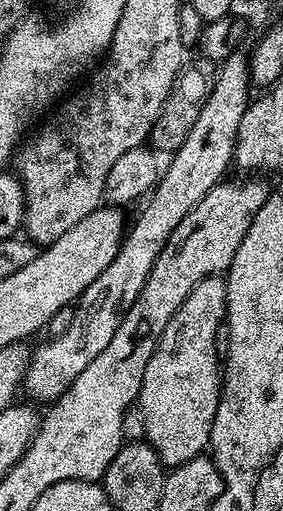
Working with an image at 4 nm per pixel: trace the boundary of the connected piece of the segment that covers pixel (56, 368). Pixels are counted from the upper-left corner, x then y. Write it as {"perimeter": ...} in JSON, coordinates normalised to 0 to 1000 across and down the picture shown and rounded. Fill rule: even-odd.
{"perimeter":[[[845,98],[781,119],[756,151],[749,184],[735,184],[735,200],[721,200],[707,231],[693,231],[664,270],[650,270],[650,286],[597,307],[601,323],[590,329],[583,323],[558,358],[498,401],[502,417],[435,460],[410,505],[382,513],[367,536],[353,536],[353,544],[339,544],[339,552],[325,552],[325,560],[311,560],[311,568],[297,568],[258,597],[254,638],[240,638],[226,654],[166,663],[166,673],[110,687],[85,746],[85,767],[110,775],[110,785],[208,783],[247,761],[254,748],[283,740],[283,730],[322,712],[325,701],[339,701],[339,693],[396,669],[410,638],[424,638],[438,614],[466,591],[481,591],[495,568],[509,568],[509,552],[523,552],[523,536],[537,536],[537,521],[551,521],[565,489],[580,489],[594,466],[608,466],[608,450],[650,434],[693,395],[707,395],[707,387],[721,387],[749,364],[774,360],[809,339],[799,335],[820,329],[848,231],[862,231],[869,209],[890,200],[883,178],[876,110],[866,100]]]}

